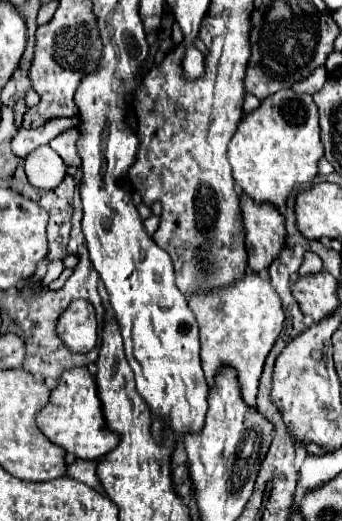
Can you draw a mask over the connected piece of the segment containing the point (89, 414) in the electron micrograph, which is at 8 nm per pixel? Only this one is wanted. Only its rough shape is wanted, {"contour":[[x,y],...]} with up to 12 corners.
{"contour":[[88,368],[60,376],[36,422],[86,460],[120,442]]}

